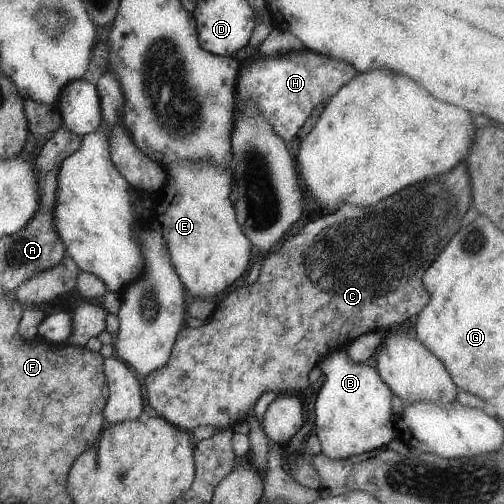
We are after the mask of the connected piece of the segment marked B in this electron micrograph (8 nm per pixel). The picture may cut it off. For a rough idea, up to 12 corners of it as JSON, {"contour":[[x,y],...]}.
{"contour":[[345,347],[318,364],[320,453],[345,460],[395,435],[391,392]]}

